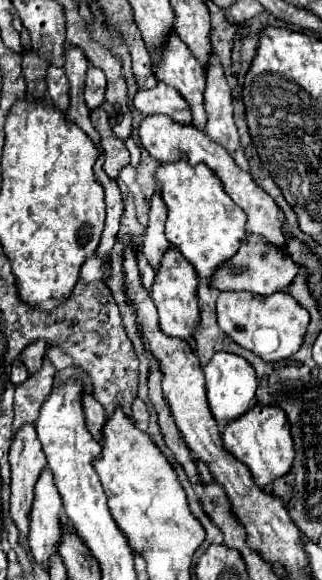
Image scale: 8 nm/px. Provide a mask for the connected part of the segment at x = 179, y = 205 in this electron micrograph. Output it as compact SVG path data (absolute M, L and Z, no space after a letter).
M187 156L177 162L161 164L155 170L155 182L169 212L165 226L167 240L209 280L215 268L223 260L229 260L247 238L245 212L227 196L215 172L205 164L189 164Z

